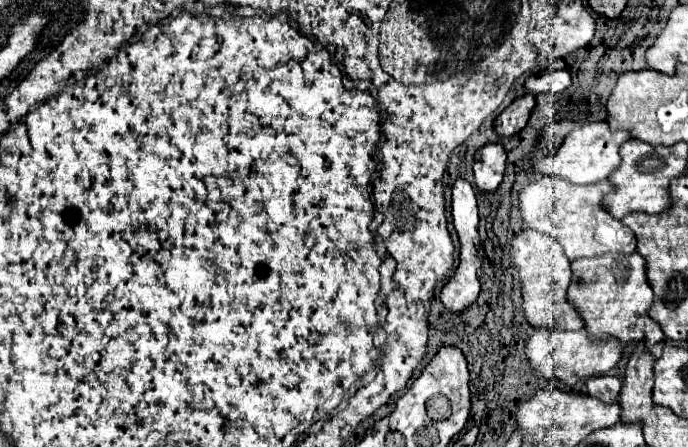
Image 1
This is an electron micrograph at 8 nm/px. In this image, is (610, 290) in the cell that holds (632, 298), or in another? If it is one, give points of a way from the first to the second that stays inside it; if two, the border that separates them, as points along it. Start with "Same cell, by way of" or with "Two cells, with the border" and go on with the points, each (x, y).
Same cell, by way of (621, 293)

